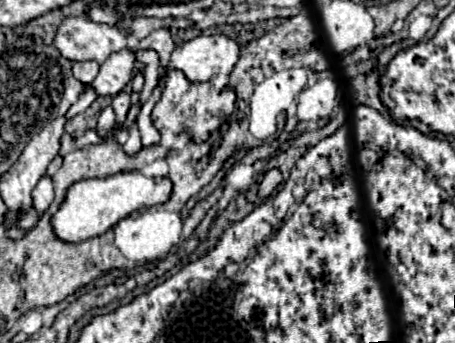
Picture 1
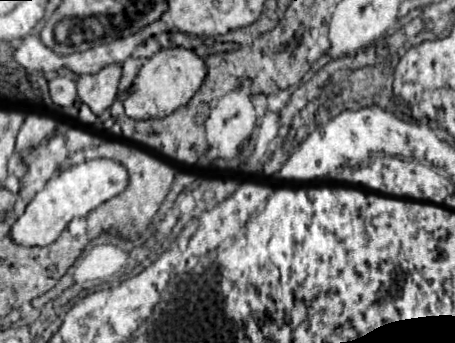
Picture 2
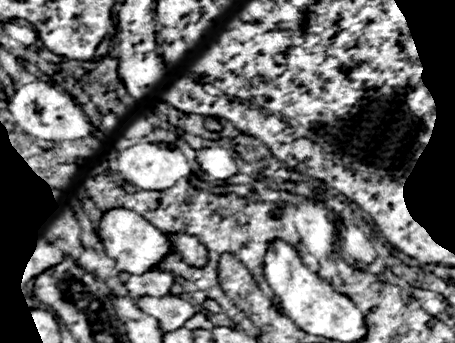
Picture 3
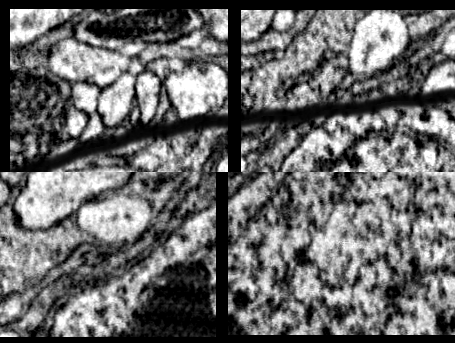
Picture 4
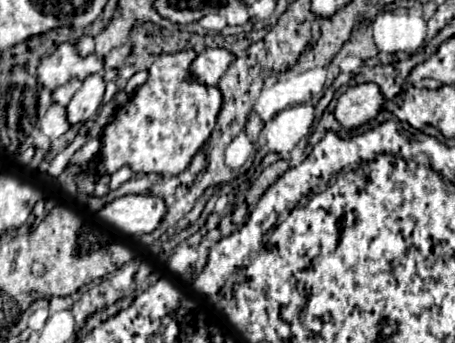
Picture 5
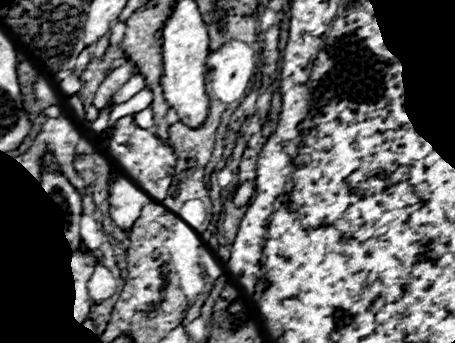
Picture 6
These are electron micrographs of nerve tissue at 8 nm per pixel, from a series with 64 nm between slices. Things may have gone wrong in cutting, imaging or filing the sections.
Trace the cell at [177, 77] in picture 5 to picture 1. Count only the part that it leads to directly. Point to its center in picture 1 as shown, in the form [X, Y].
[199, 109]

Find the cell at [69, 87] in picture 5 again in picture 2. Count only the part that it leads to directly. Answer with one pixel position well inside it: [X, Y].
[64, 91]

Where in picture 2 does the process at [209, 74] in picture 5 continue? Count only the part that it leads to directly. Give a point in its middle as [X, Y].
[169, 80]

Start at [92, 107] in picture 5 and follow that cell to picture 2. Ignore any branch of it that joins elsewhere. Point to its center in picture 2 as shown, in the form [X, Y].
[100, 91]

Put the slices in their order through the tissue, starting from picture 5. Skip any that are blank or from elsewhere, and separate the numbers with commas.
5, 6, 1, 4, 3, 2

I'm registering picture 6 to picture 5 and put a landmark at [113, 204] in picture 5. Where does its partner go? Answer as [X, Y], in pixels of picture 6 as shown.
[172, 94]

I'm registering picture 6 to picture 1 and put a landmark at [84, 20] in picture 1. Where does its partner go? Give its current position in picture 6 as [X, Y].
[37, 95]

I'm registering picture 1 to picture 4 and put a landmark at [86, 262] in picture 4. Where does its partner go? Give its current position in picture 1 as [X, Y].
[110, 277]

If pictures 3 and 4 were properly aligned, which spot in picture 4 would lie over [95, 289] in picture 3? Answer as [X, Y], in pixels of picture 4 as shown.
[156, 34]

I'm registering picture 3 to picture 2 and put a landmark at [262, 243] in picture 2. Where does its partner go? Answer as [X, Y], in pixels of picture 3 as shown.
[284, 97]

